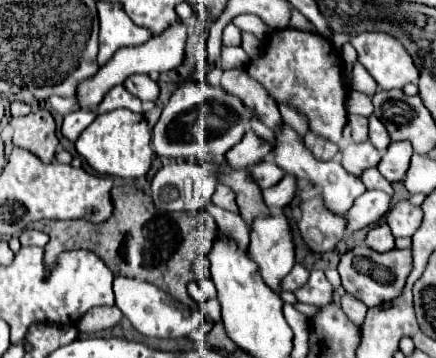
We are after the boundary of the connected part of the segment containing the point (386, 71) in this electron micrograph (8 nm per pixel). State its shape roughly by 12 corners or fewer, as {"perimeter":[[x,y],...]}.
{"perimeter":[[363,32],[351,44],[383,90],[419,80],[399,40]]}

